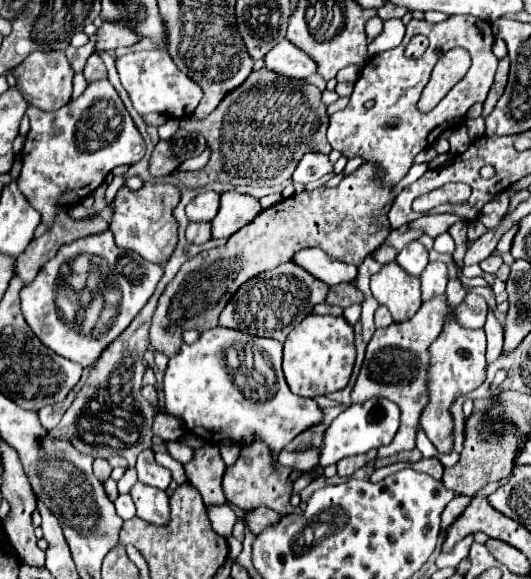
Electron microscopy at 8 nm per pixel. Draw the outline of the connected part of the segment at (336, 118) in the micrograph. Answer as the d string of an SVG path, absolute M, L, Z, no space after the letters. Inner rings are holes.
M448 16L444 22L430 24L426 20L410 20L406 26L406 36L400 46L376 54L362 68L360 78L354 84L350 104L330 116L328 142L334 150L340 150L346 158L364 158L366 162L378 162L378 178L396 186L414 164L416 154L432 146L440 132L458 126L464 120L468 108L474 102L484 102L498 66L498 58L492 54L494 34L488 22L470 16ZM414 34L424 34L430 40L428 50L416 62L400 62L400 54ZM462 46L472 56L472 66L466 76L452 86L452 90L440 100L440 104L430 112L418 110L418 98L430 80L432 68L436 66L442 52ZM366 100L374 100L372 108L364 108Z

